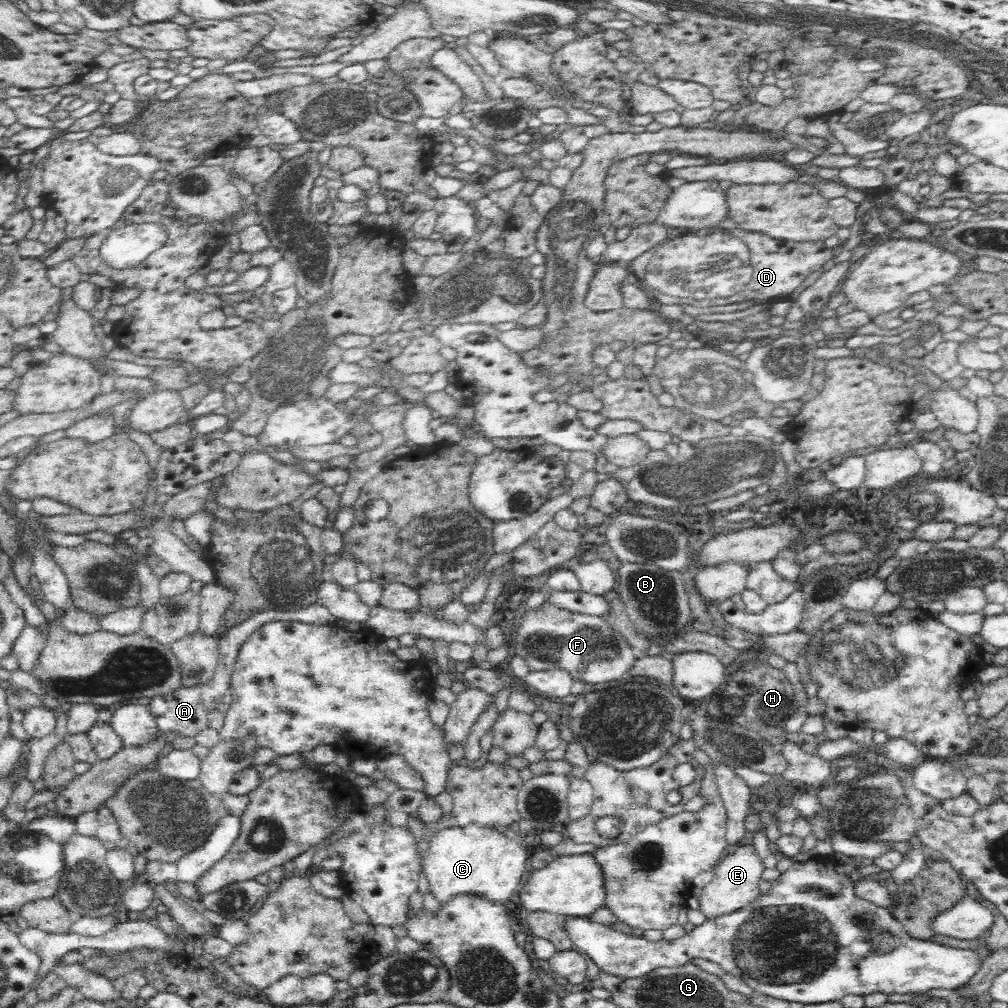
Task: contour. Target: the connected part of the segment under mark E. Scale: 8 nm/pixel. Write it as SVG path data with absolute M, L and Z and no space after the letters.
M751 844L733 847L722 860L717 862L714 870L716 875L699 893L699 906L708 920L730 914L760 896L758 884L760 884L765 867L756 856L756 851Z

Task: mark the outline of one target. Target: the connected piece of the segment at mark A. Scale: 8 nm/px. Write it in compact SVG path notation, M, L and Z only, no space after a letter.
M319 601L313 605L306 606L297 611L273 611L265 610L254 614L253 617L248 617L232 629L230 629L219 641L219 659L214 670L212 678L206 684L196 685L193 688L180 687L173 691L168 691L163 695L154 695L150 699L148 705L150 713L156 720L159 731L175 732L181 737L196 737L202 730L208 728L207 715L220 711L224 714L230 709L230 704L233 700L233 694L230 692L230 682L234 666L238 656L238 650L244 647L246 638L254 632L258 627L264 626L266 622L272 621L296 620L304 624L317 624L324 626L335 621L335 616Z

